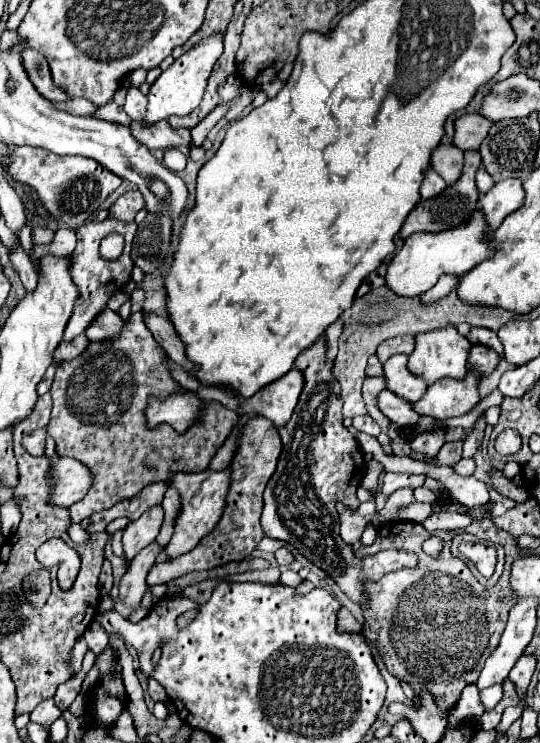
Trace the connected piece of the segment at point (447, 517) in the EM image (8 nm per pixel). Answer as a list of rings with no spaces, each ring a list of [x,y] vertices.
[[[441,512],[441,514],[433,514],[429,516],[427,522],[423,522],[423,526],[427,530],[439,530],[439,528],[445,528],[445,530],[455,530],[455,528],[465,528],[469,524],[473,524],[475,518],[469,516],[469,514],[459,514],[459,512]]]

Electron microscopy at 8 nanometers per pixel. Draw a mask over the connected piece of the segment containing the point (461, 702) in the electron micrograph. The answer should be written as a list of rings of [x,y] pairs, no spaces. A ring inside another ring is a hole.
[[[469,684],[467,685],[451,712],[451,716],[449,716],[448,726],[455,726],[455,724],[459,724],[464,722],[463,720],[478,720],[485,709],[481,704],[479,690],[476,685]]]

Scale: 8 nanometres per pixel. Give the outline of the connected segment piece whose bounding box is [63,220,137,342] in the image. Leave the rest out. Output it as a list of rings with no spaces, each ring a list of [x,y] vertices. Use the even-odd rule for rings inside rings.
[[[89,220],[77,228],[77,248],[73,250],[73,282],[77,284],[77,288],[81,288],[81,296],[79,296],[75,310],[73,310],[73,316],[69,318],[69,324],[65,328],[65,336],[63,336],[65,342],[71,342],[75,336],[83,334],[91,326],[91,322],[107,308],[107,300],[117,290],[121,290],[121,286],[117,284],[119,282],[117,274],[129,274],[129,280],[131,280],[133,262],[129,258],[129,250],[131,250],[135,230],[137,230],[135,222],[133,224],[117,224],[117,220],[103,220],[103,222]],[[109,234],[121,234],[125,238],[125,250],[121,254],[121,258],[113,260],[113,262],[103,260],[99,254],[99,242]]]

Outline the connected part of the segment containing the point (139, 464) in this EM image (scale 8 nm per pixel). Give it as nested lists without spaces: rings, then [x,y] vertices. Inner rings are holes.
[[[139,312],[131,314],[131,318],[127,320],[127,328],[113,342],[111,340],[109,342],[91,342],[91,346],[79,358],[61,362],[57,366],[57,374],[55,374],[55,380],[51,386],[53,412],[51,412],[47,426],[48,434],[53,436],[53,440],[57,442],[59,456],[69,456],[83,464],[89,462],[87,466],[95,474],[95,482],[93,482],[93,488],[89,490],[89,494],[69,508],[73,522],[81,522],[85,516],[91,516],[93,512],[111,508],[117,500],[135,496],[137,492],[141,492],[141,488],[145,484],[163,482],[161,476],[165,476],[165,480],[167,480],[167,476],[171,472],[201,472],[201,470],[205,470],[209,466],[209,460],[213,458],[213,454],[219,450],[219,446],[225,442],[225,438],[229,436],[229,432],[233,430],[233,426],[239,420],[239,416],[233,410],[225,408],[223,404],[203,400],[201,412],[195,418],[193,426],[189,426],[187,432],[179,434],[169,424],[159,424],[155,428],[149,428],[147,418],[145,418],[145,408],[149,406],[149,398],[165,400],[173,394],[185,394],[185,388],[171,376],[171,368],[169,368],[165,350],[161,348],[161,344],[157,344],[153,334],[147,330],[143,316],[139,316],[141,322],[137,320],[137,314]]]

